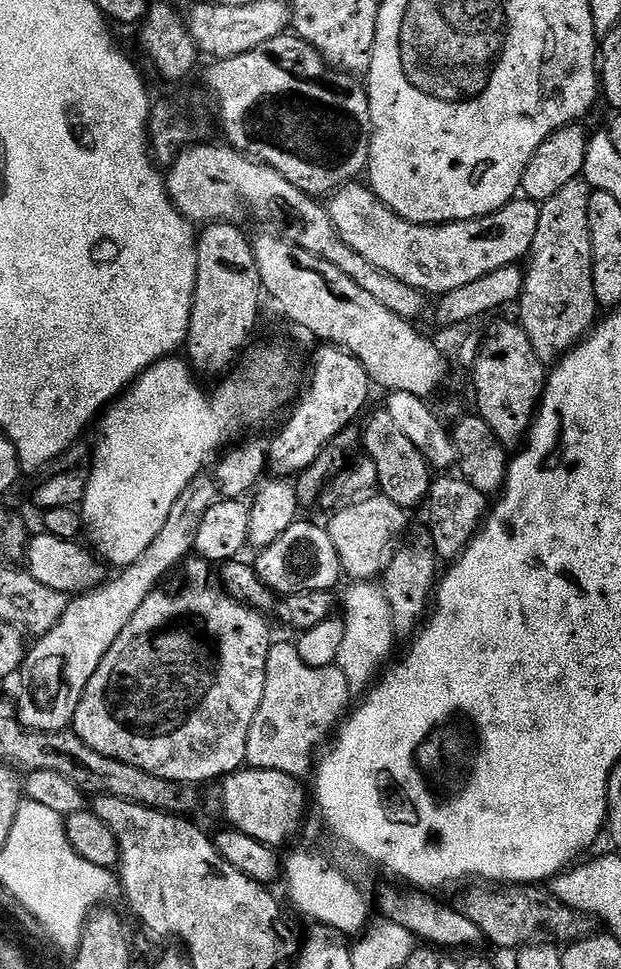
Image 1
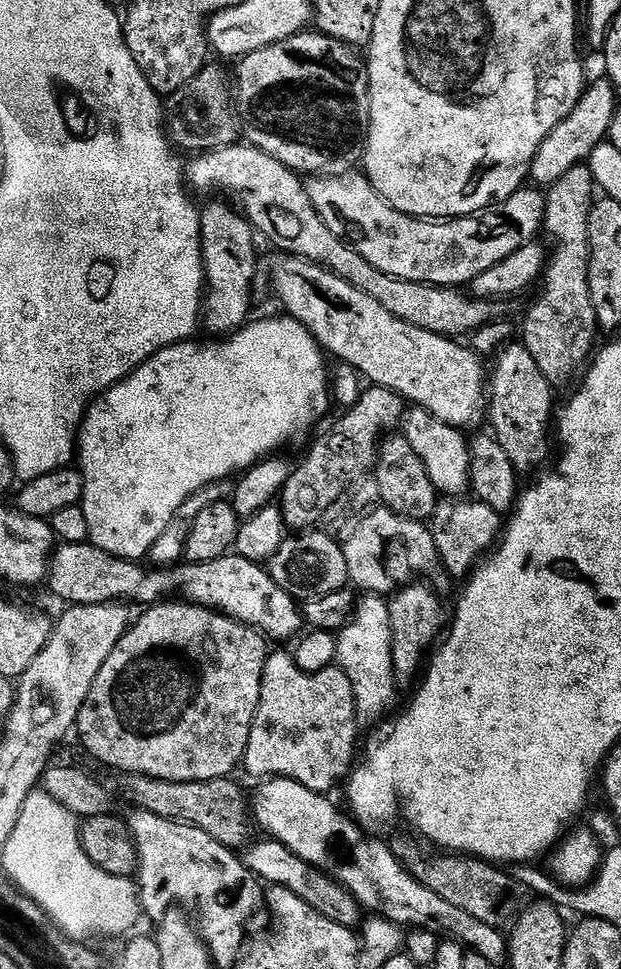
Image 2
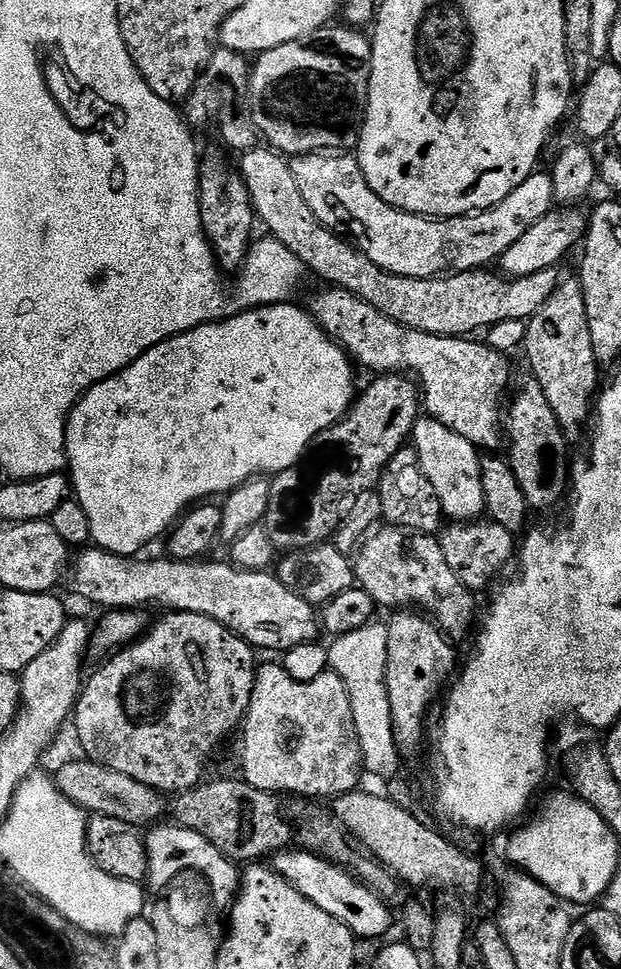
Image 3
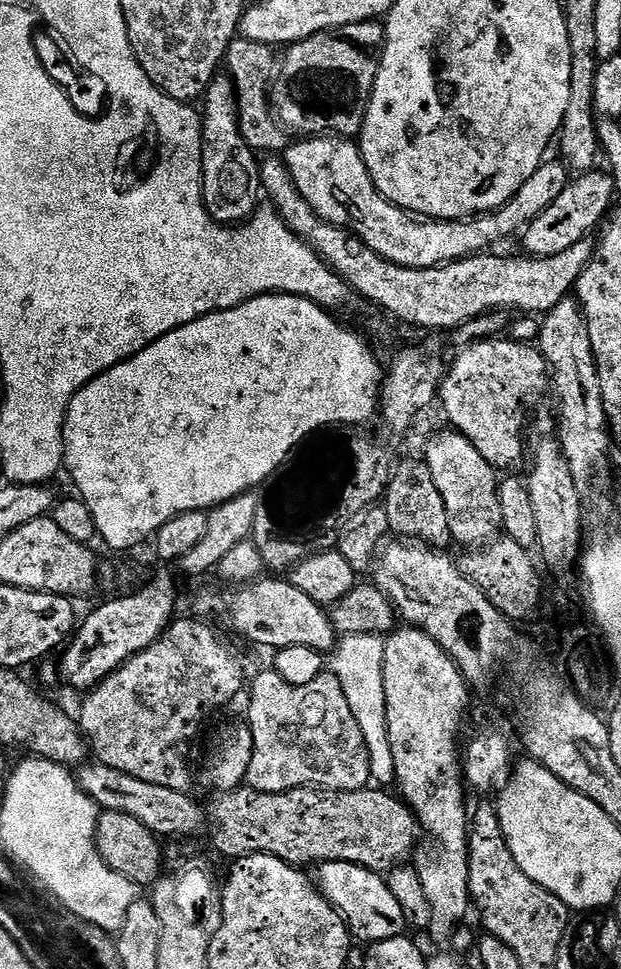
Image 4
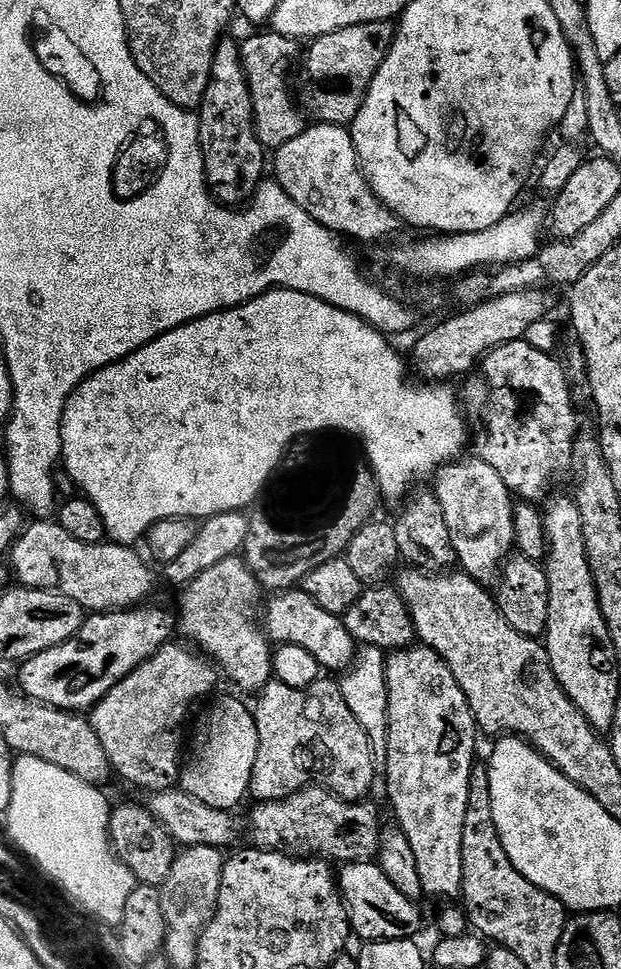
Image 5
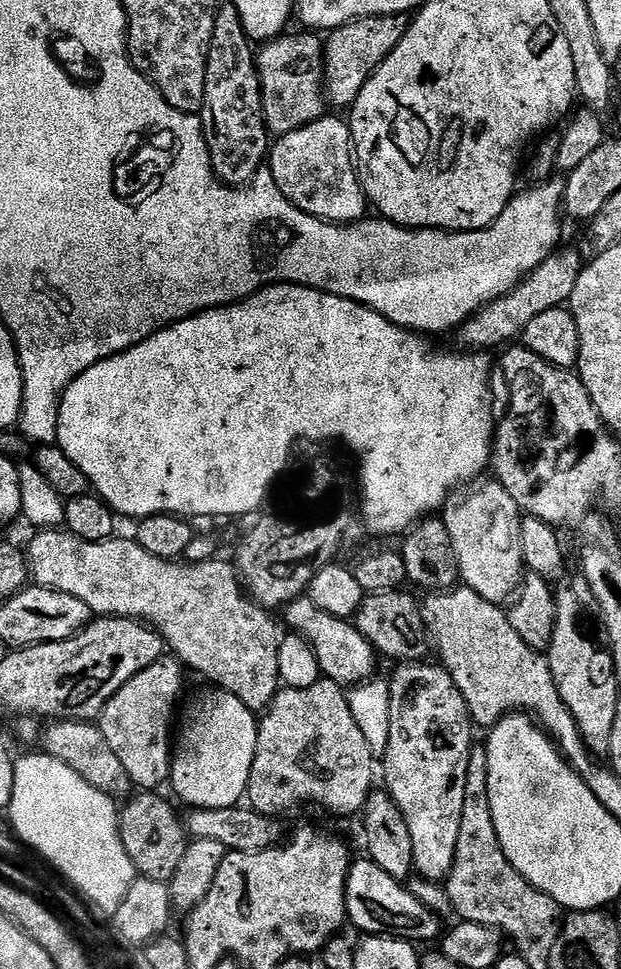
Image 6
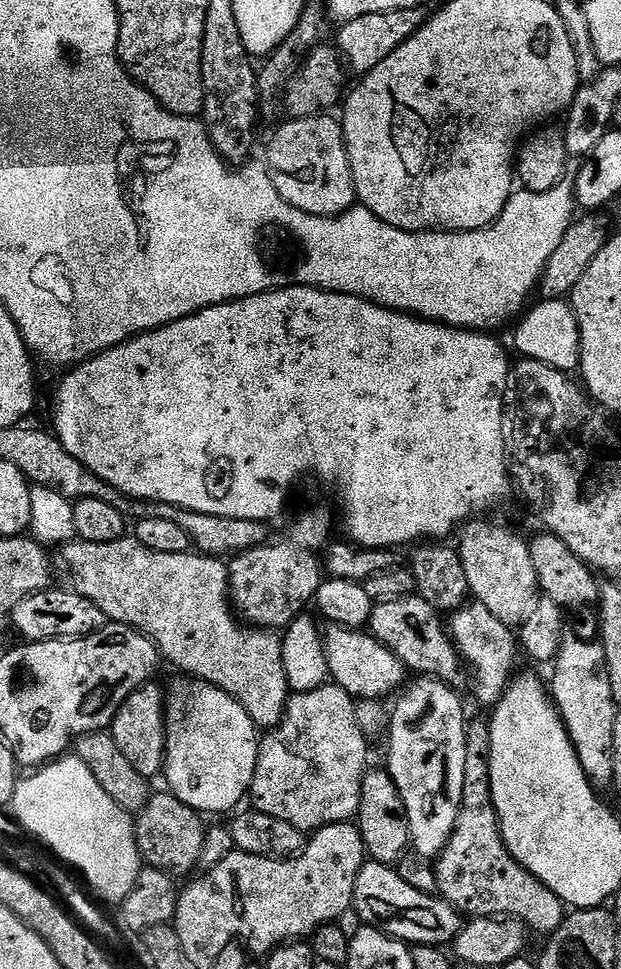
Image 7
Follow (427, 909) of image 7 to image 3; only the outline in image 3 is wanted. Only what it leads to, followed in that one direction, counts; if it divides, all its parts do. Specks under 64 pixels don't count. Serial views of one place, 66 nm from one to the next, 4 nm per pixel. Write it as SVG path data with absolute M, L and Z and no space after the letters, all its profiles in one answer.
M285 850L276 853L274 857L276 872L282 878L286 878L286 882L290 882L290 886L294 886L298 894L310 898L310 902L314 902L318 910L326 910L330 918L338 918L338 922L342 922L342 926L350 929L361 941L376 940L391 930L392 912L388 909L391 908L389 901L369 890L351 872L339 868L337 864L332 864L329 860L324 860L315 852L292 851Z

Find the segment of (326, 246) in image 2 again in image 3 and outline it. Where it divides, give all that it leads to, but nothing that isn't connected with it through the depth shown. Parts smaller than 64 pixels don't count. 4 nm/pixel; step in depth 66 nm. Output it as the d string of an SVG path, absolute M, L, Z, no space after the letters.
M257 146L239 157L238 167L250 190L252 208L259 223L272 231L269 232L271 239L282 242L282 246L297 256L311 275L313 272L321 276L325 285L341 288L362 298L362 302L370 302L374 310L402 326L435 336L468 338L479 328L489 330L511 319L527 322L542 310L542 306L546 306L550 294L554 294L562 279L556 268L512 279L496 270L454 272L430 278L390 274L382 270L382 266L370 262L355 243L349 242L339 232L330 231L318 222L318 218L314 218L314 210L306 206L306 198L302 198L298 182L294 182L291 163L281 153L267 146Z

